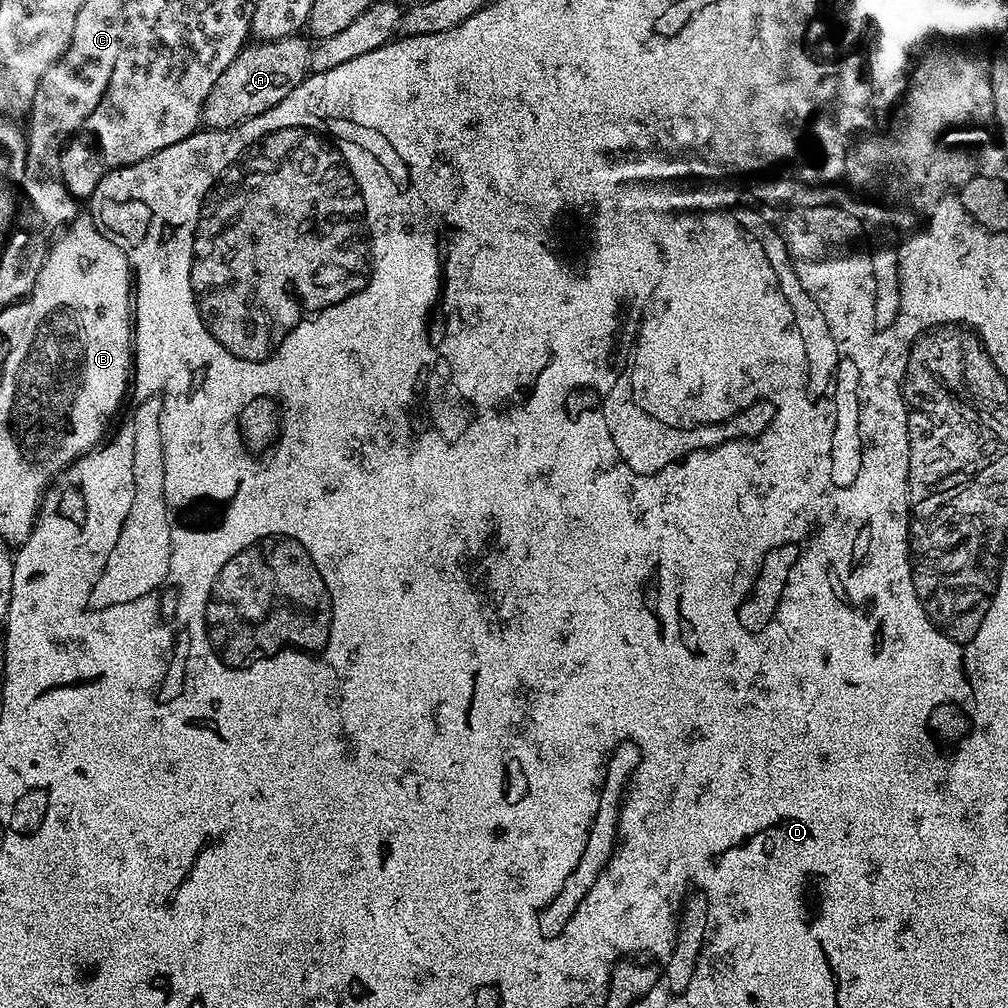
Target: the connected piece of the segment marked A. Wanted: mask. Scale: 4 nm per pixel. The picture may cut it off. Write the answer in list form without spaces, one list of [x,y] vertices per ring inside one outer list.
[[[297,34],[245,46],[238,58],[234,58],[234,62],[222,70],[218,82],[214,82],[214,90],[210,90],[204,103],[203,127],[208,130],[236,128],[250,118],[258,118],[258,114],[266,114],[266,110],[278,106],[278,102],[282,102],[282,98],[286,98],[286,94],[290,94],[290,90],[298,87],[309,75],[312,48],[302,37]]]

